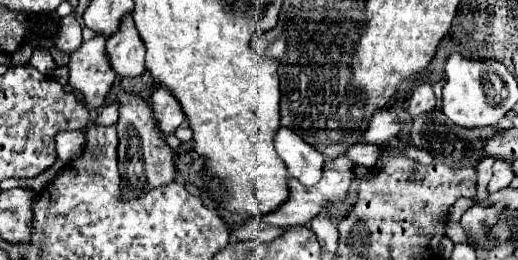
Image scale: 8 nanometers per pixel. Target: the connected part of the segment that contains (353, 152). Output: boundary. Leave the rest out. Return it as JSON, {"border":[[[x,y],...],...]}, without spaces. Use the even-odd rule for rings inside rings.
{"border":[[[368,143],[368,145],[352,145],[352,147],[348,147],[348,151],[344,155],[358,165],[374,165],[380,151],[376,145]]]}

